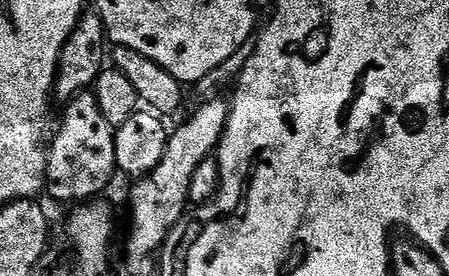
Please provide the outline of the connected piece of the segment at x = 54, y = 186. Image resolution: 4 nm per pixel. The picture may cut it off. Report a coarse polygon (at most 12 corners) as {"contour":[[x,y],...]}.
{"contour":[[94,92],[66,104],[46,194],[96,198],[116,174],[114,128]]}

